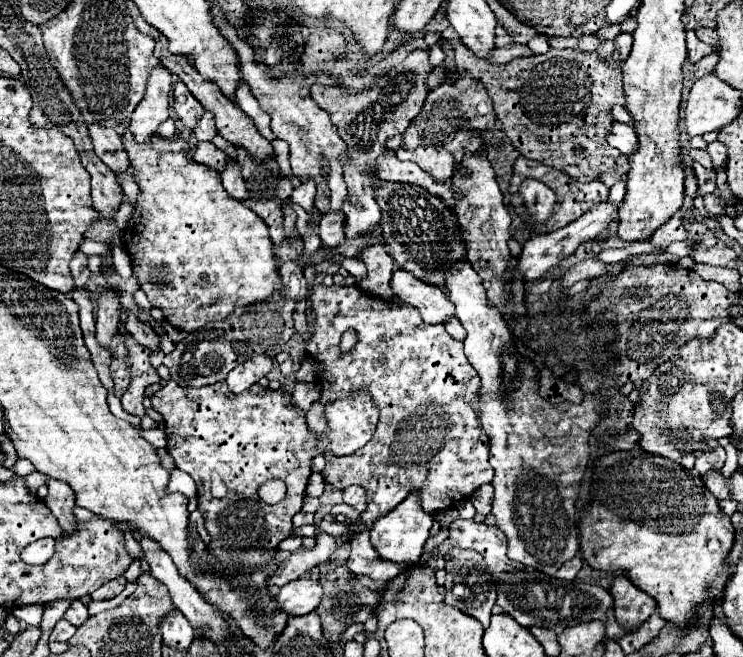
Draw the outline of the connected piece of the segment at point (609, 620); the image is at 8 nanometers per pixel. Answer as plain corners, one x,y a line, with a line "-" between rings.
457,519
449,525
449,529
451,529
449,541
453,547
473,549
483,555
483,559
489,567
489,573
497,585
497,605
505,613
509,613
519,625
523,625
523,627
537,625
537,627
545,627
545,629
551,629
557,635
561,635
567,627
599,619
605,625
609,639
623,637
627,633
623,629
623,625
615,619
613,597
607,589
603,589
599,585
583,583
579,579
573,579
573,581
555,579
533,567
521,565
517,561
509,561
505,535
497,527
467,521
467,519

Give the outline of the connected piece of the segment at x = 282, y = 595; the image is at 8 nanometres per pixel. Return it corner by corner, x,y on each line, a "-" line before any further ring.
295,579
279,591
275,601
279,609
287,613
289,617
301,617
301,615
311,613
319,605
321,595
323,595
323,589
319,581

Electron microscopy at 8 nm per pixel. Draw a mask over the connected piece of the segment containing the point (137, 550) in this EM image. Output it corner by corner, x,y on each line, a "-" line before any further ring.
127,529
124,534
124,540
127,552
132,557
141,559
141,565
143,565
143,569
145,569
145,571
149,571
149,565
145,563
143,550
141,549
139,543
137,543
137,541
134,539
129,529

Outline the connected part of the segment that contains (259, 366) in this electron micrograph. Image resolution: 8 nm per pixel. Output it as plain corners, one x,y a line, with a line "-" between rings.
257,355
241,365
237,365
237,369
233,369
233,373
229,373
229,377
225,379
229,389
233,393
241,393
247,387
251,387
253,383
257,383
261,377
265,377
273,367
271,357
267,355

